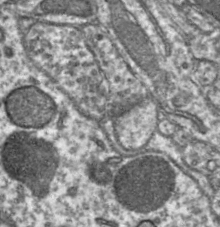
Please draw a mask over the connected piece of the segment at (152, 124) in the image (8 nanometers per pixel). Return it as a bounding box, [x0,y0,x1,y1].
[114,97,161,150]

